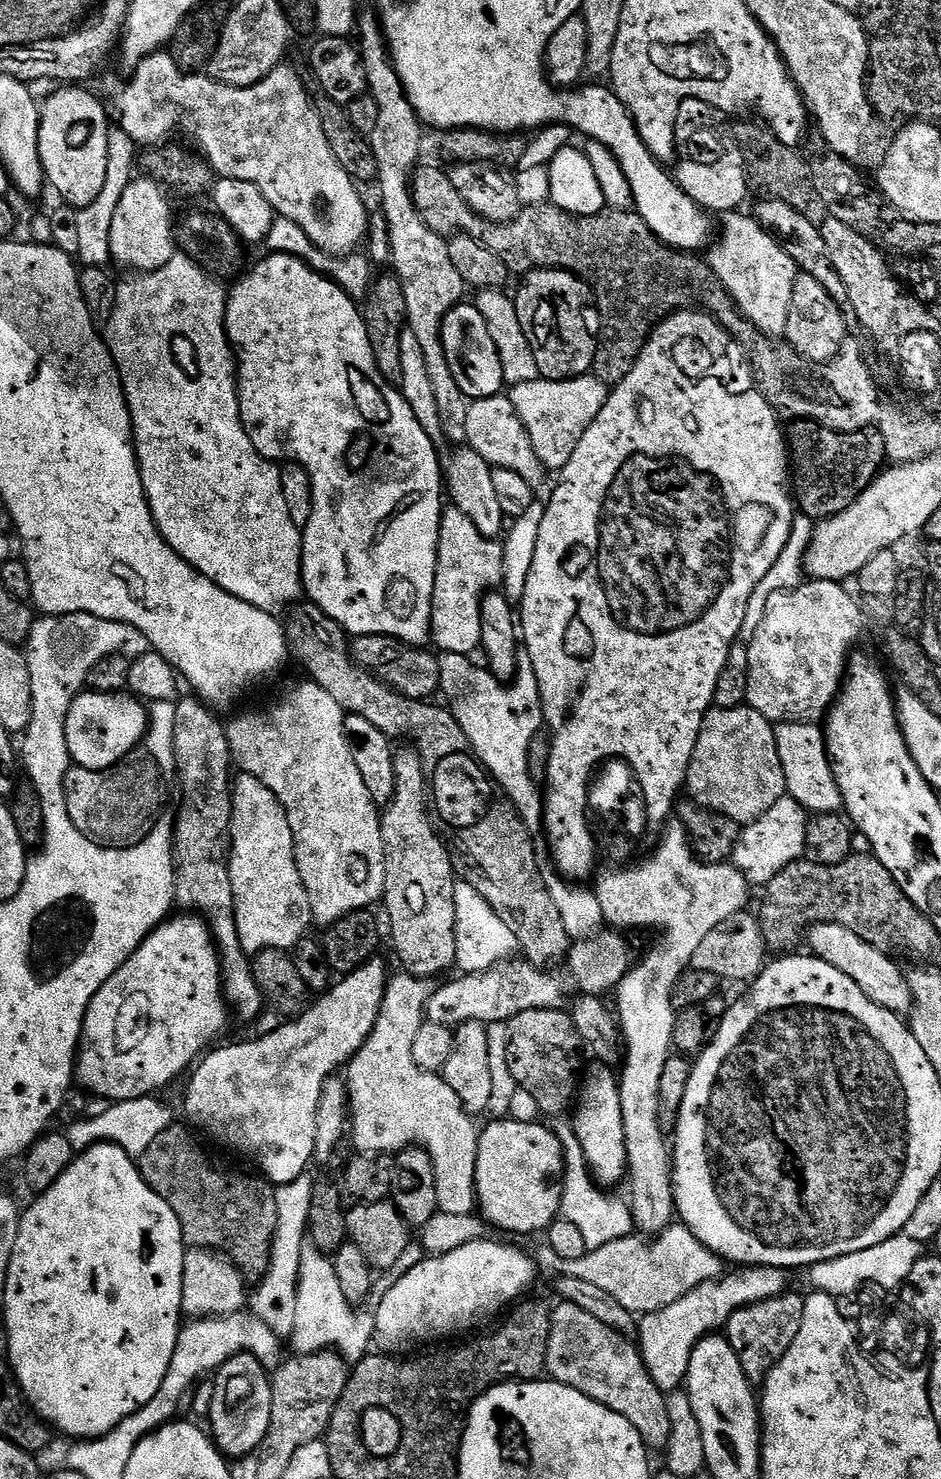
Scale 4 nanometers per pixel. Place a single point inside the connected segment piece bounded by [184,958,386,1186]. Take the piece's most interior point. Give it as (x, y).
(261, 1097)

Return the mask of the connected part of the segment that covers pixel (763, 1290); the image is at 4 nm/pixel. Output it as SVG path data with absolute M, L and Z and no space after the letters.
M748 1266L743 1270L732 1270L718 1280L694 1286L690 1294L678 1298L678 1302L670 1302L670 1306L662 1310L643 1313L638 1320L640 1357L660 1391L675 1392L685 1383L694 1346L698 1346L705 1336L719 1333L740 1308L781 1296L786 1291L784 1276L783 1268Z

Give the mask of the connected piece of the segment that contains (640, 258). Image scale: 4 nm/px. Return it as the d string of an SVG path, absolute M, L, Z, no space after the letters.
M427 162L421 163L412 173L412 197L418 214L422 214L422 222L426 222L426 226L430 226L434 234L448 238L460 233L479 240L494 254L498 254L502 262L506 262L509 273L527 274L542 268L555 268L558 272L569 272L584 281L592 291L596 309L600 311L600 338L596 345L591 375L606 385L615 386L622 378L626 378L626 374L630 374L638 354L647 346L652 331L661 320L668 319L677 310L699 310L716 319L740 345L752 344L750 363L756 389L785 421L812 420L823 428L831 428L833 432L860 432L864 428L873 427L881 415L882 403L880 404L880 392L876 389L876 380L872 377L872 372L864 361L864 352L855 338L845 340L839 354L828 363L811 364L802 359L783 339L761 336L732 303L732 295L724 289L707 259L691 252L681 252L680 249L661 242L634 210L605 210L593 216L575 216L549 202L521 207L519 214L505 224L489 224L478 214L474 214L474 210L466 206L466 202L462 202L462 194L454 190L448 172Z

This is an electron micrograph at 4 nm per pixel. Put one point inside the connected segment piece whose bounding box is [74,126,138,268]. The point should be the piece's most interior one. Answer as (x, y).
(92, 224)

